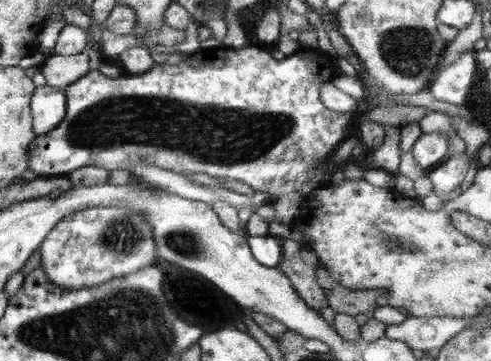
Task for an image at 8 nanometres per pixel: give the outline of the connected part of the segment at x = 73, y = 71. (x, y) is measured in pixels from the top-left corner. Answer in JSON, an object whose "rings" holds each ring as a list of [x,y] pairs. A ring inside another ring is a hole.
{"rings":[[[86,52],[70,57],[49,54],[40,67],[40,72],[46,85],[63,91],[66,86],[89,71],[88,62]]]}

